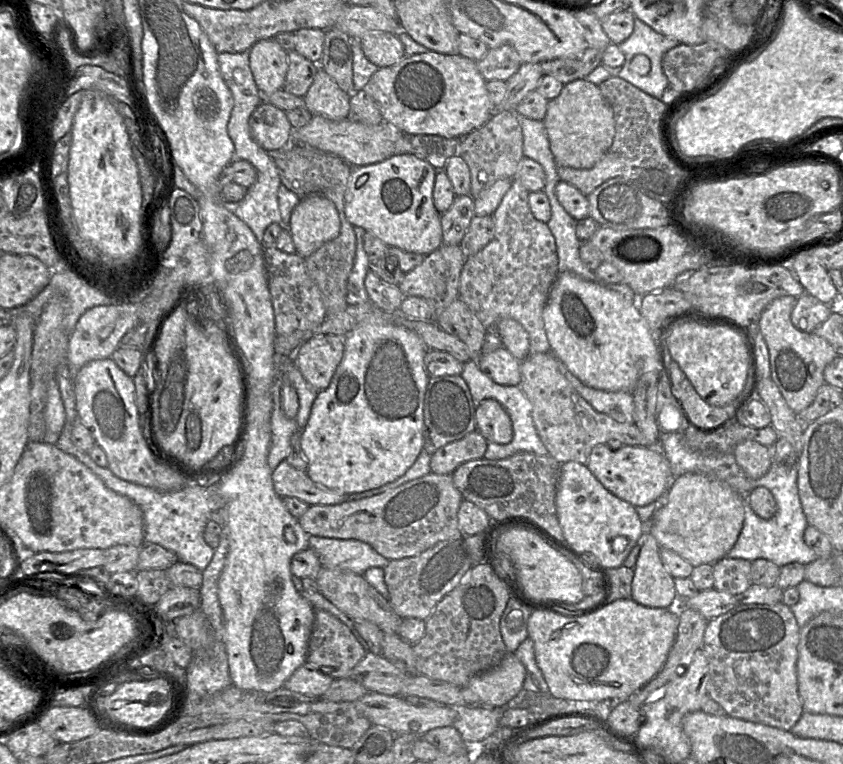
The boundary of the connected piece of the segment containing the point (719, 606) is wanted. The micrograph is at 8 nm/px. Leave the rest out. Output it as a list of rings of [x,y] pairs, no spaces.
[[[715,589],[699,591],[697,595],[682,600],[682,607],[696,610],[707,620],[725,614],[739,604],[735,595]]]

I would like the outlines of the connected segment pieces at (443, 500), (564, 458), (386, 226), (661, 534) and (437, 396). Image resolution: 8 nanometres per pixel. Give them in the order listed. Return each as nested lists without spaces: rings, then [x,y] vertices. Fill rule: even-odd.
[[[430,472],[372,497],[344,501],[335,505],[312,505],[298,518],[298,522],[311,536],[359,540],[369,544],[388,560],[398,560],[419,555],[442,541],[462,539],[464,536],[458,526],[458,509],[462,501],[462,494],[454,485],[451,474]]]
[[[535,353],[520,363],[520,388],[532,405],[537,433],[552,456],[560,464],[575,461],[587,466],[592,449],[600,444],[611,447],[647,446],[647,440],[635,423],[620,423],[596,411],[572,387],[560,372],[552,353]]]
[[[398,154],[369,165],[352,166],[344,212],[353,226],[371,232],[388,247],[428,255],[442,245],[441,214],[433,203],[437,170],[413,154]]]
[[[686,473],[673,478],[647,530],[660,548],[674,551],[693,567],[714,564],[735,545],[744,522],[746,498],[713,476]]]
[[[460,375],[430,377],[424,397],[423,450],[429,455],[476,430],[476,407]]]

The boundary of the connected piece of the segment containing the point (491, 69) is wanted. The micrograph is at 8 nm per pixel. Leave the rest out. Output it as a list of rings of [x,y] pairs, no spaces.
[[[510,45],[489,49],[486,55],[477,61],[477,68],[486,81],[507,81],[520,68],[522,61]]]

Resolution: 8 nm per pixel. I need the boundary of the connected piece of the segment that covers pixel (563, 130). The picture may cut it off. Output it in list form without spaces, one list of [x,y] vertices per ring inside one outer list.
[[[586,79],[564,84],[560,94],[548,102],[543,123],[556,164],[574,169],[592,168],[610,149],[615,136],[610,104],[600,88]]]

